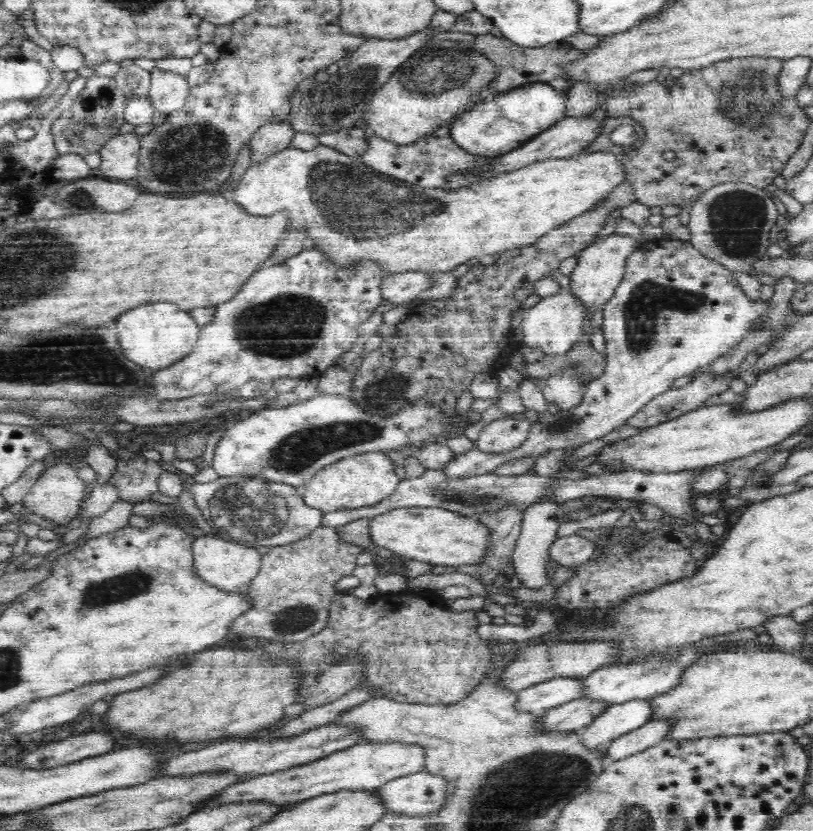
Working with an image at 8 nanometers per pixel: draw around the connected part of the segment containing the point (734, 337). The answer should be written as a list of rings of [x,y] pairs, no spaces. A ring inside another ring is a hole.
[[[651,239],[648,245],[642,245],[628,256],[625,269],[614,296],[603,306],[601,328],[606,344],[607,365],[604,374],[586,387],[582,402],[570,410],[558,410],[556,414],[547,411],[530,428],[530,434],[523,444],[514,450],[488,454],[475,447],[457,454],[450,464],[440,470],[447,478],[470,478],[492,473],[504,462],[516,458],[537,458],[548,451],[560,454],[562,450],[578,448],[584,443],[610,434],[614,428],[633,418],[650,399],[670,389],[676,378],[697,374],[703,366],[738,346],[747,333],[753,330],[756,318],[765,318],[770,308],[770,301],[751,300],[725,266],[714,262],[714,259],[706,258],[689,240]]]

